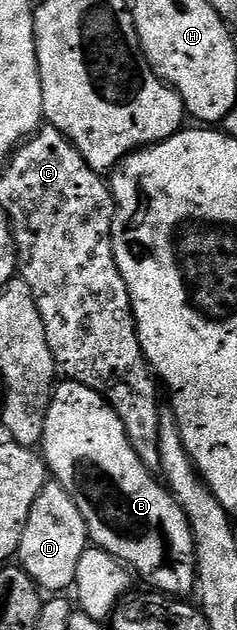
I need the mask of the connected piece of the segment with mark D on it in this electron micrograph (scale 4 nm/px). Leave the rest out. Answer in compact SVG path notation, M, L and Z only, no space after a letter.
M47 480L40 495L36 495L36 503L32 503L32 515L28 515L28 527L24 527L24 539L20 539L17 564L38 584L39 589L58 595L73 586L76 566L87 547L88 534L80 507L76 507L72 495L68 495L58 481Z

